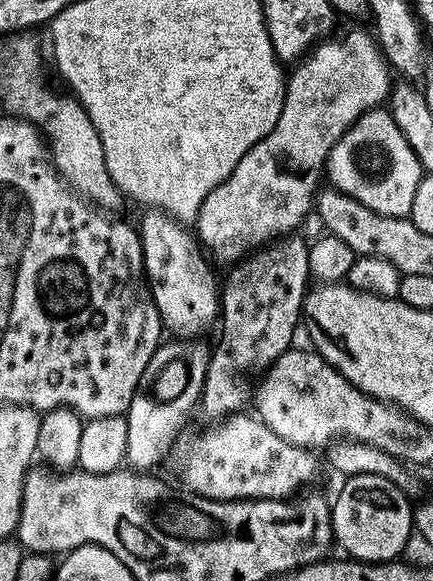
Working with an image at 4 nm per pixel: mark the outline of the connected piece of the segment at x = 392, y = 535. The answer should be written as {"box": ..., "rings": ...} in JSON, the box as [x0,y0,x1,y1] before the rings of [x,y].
{"box":[331,476,413,562],"rings":[[[353,476],[331,502],[331,532],[344,555],[361,562],[393,562],[413,538],[413,502],[385,476]]]}

